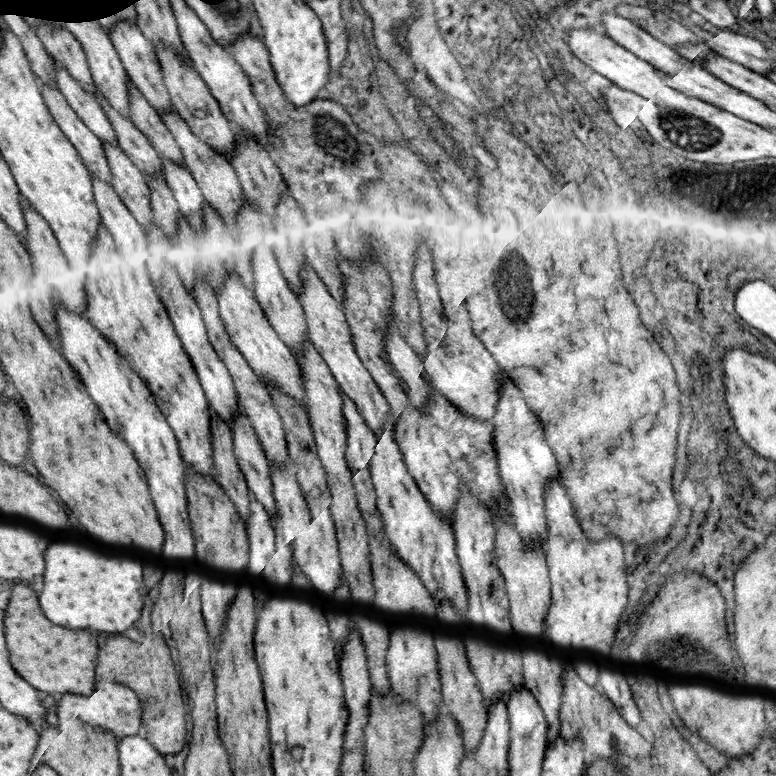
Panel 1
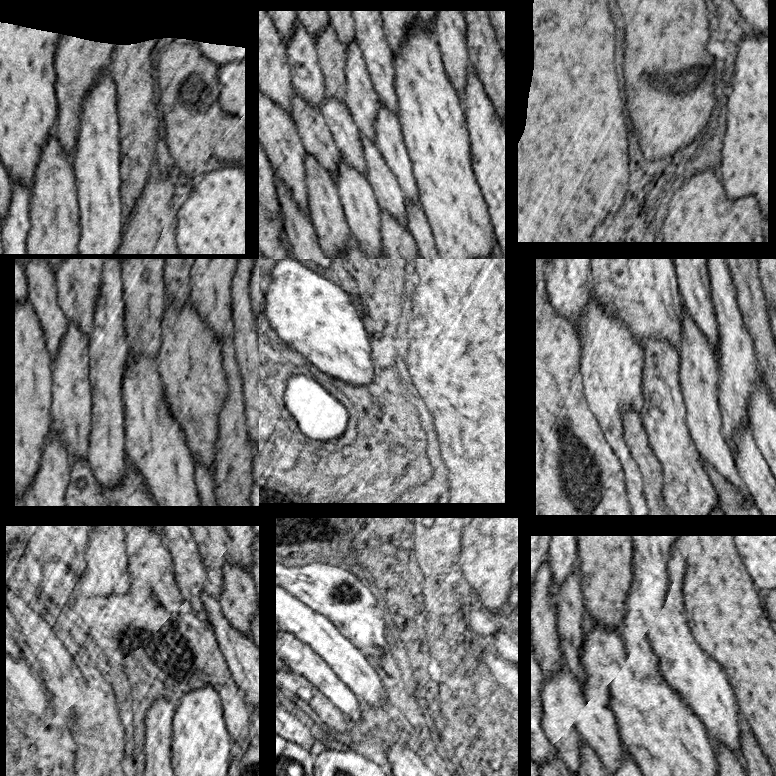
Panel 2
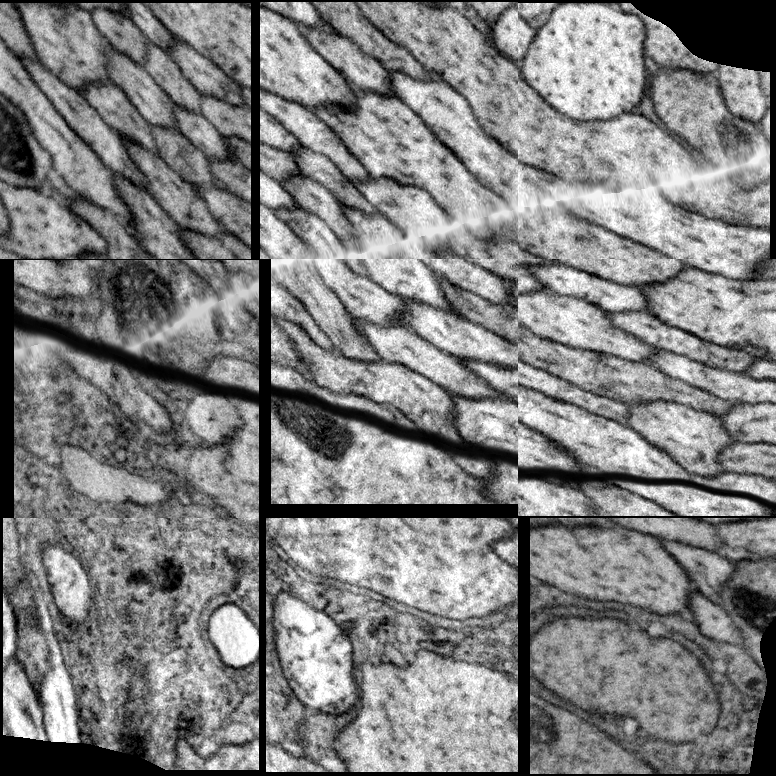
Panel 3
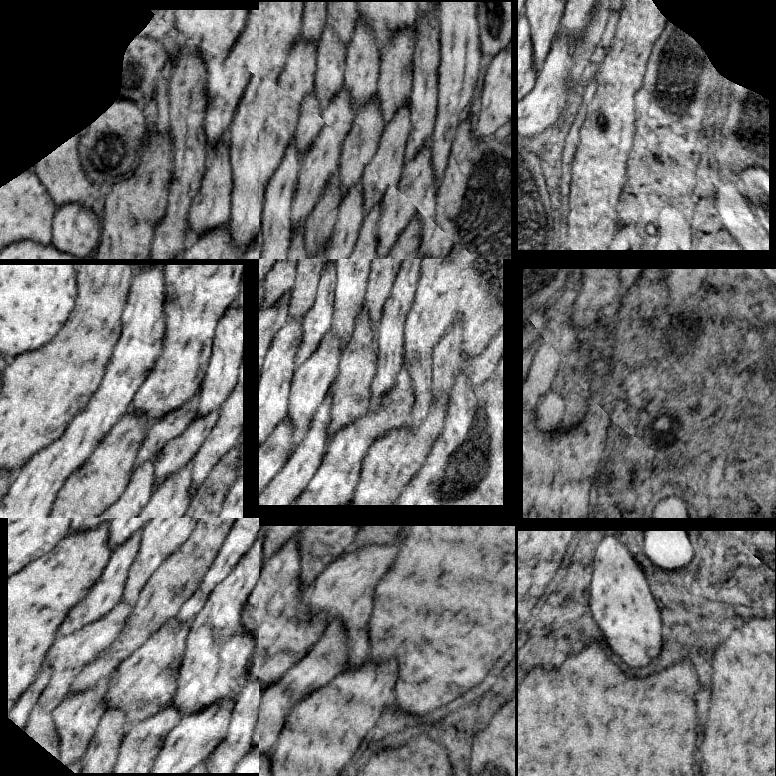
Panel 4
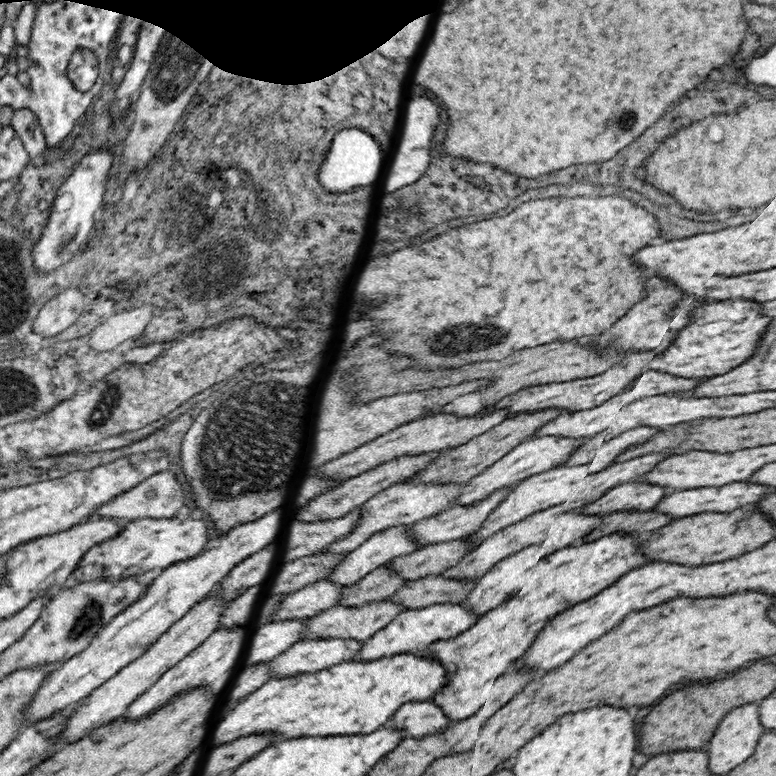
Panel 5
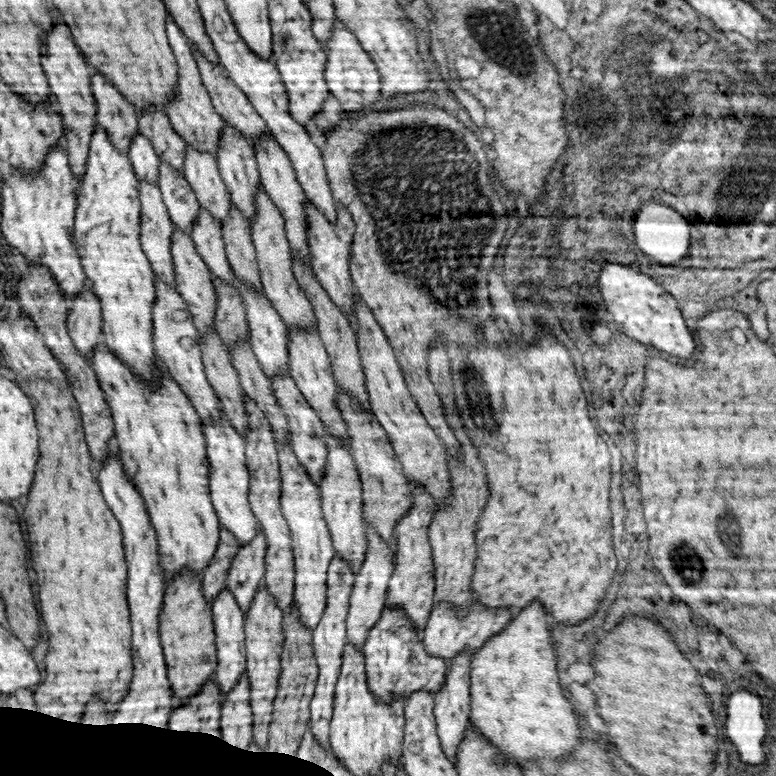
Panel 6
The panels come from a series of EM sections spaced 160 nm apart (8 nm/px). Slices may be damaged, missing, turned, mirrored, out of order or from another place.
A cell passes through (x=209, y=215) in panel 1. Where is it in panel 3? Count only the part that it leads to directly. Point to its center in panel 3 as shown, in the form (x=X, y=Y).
(x=308, y=227)

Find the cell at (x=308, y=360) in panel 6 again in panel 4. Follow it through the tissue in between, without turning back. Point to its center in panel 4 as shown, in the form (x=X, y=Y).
(x=353, y=259)

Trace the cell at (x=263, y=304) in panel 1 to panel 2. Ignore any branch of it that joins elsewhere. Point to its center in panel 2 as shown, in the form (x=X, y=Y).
(x=772, y=501)

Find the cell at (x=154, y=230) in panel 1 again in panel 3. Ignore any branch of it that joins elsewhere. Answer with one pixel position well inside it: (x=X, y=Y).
(x=311, y=163)

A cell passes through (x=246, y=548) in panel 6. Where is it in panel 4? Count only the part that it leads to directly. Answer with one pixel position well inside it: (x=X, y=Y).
(x=178, y=451)

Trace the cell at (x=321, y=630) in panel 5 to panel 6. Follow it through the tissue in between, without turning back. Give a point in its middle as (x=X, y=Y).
(x=192, y=277)

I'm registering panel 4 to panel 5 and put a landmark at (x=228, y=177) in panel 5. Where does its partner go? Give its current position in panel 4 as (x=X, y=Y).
(x=724, y=386)

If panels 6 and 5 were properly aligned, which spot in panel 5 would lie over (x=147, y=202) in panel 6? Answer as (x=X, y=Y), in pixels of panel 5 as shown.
(x=323, y=655)

